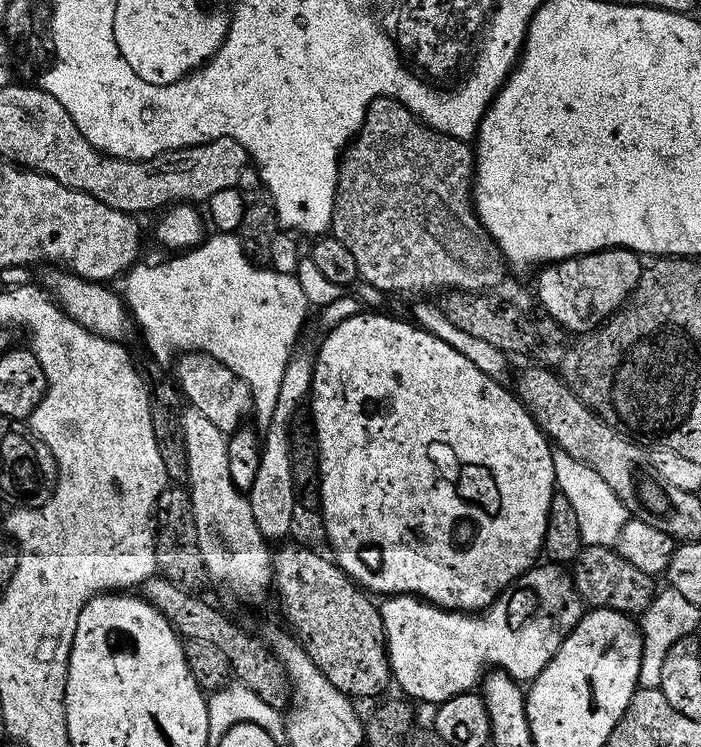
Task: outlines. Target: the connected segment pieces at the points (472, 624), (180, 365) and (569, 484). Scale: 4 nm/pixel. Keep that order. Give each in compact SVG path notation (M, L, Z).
M551 562L542 564L522 573L513 584L498 593L491 606L478 612L438 608L420 597L404 593L385 597L378 607L395 685L399 685L409 699L437 704L460 693L473 691L489 670L499 669L517 682L535 680L586 611L571 575Z
M186 352L177 360L180 361L176 364L174 380L183 399L214 422L218 430L231 434L247 421L244 420L247 416L249 419L254 408L252 390L245 380L234 374L234 370L230 370L225 364L218 362L218 358L205 352Z
M556 450L553 451L554 478L559 495L566 497L574 505L574 515L578 517L578 527L582 530L582 538L585 545L593 544L603 548L615 545L622 526L626 526L629 514L626 506L606 486L606 482L590 466L584 462L578 462L578 458L570 458L570 454Z

